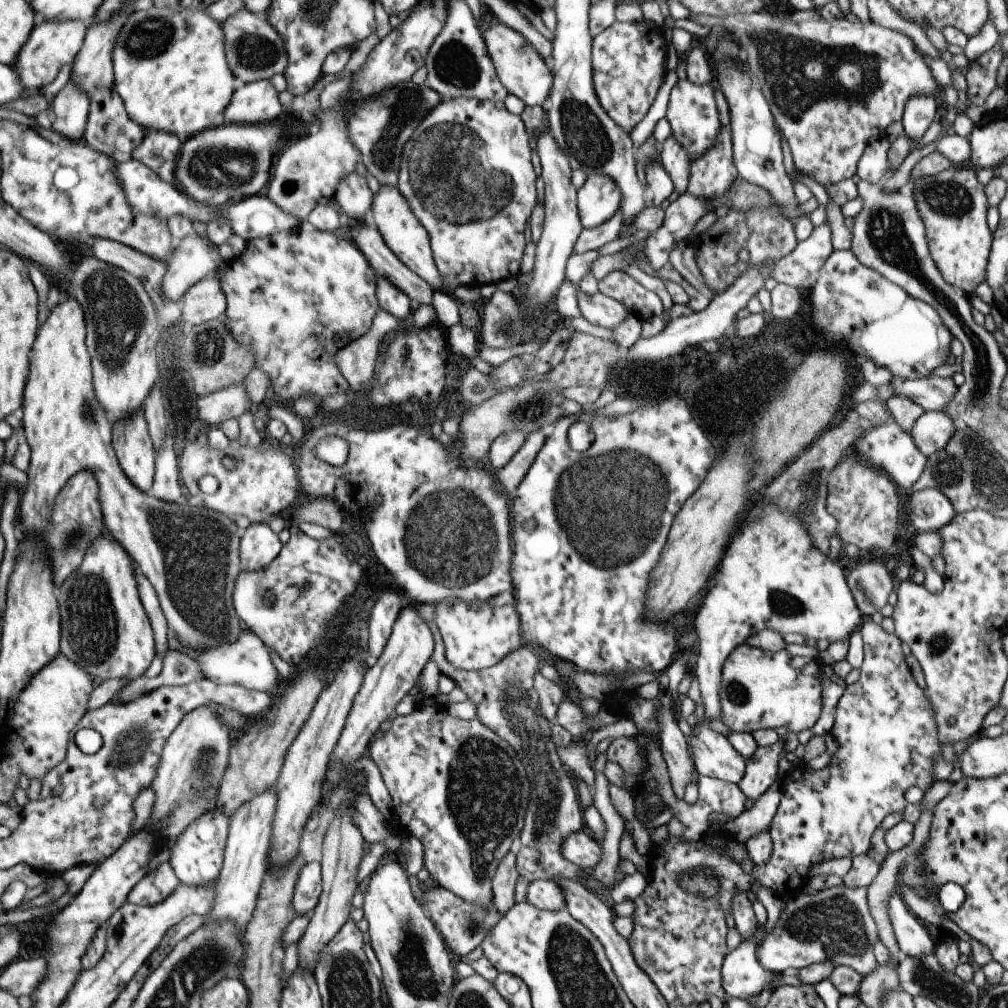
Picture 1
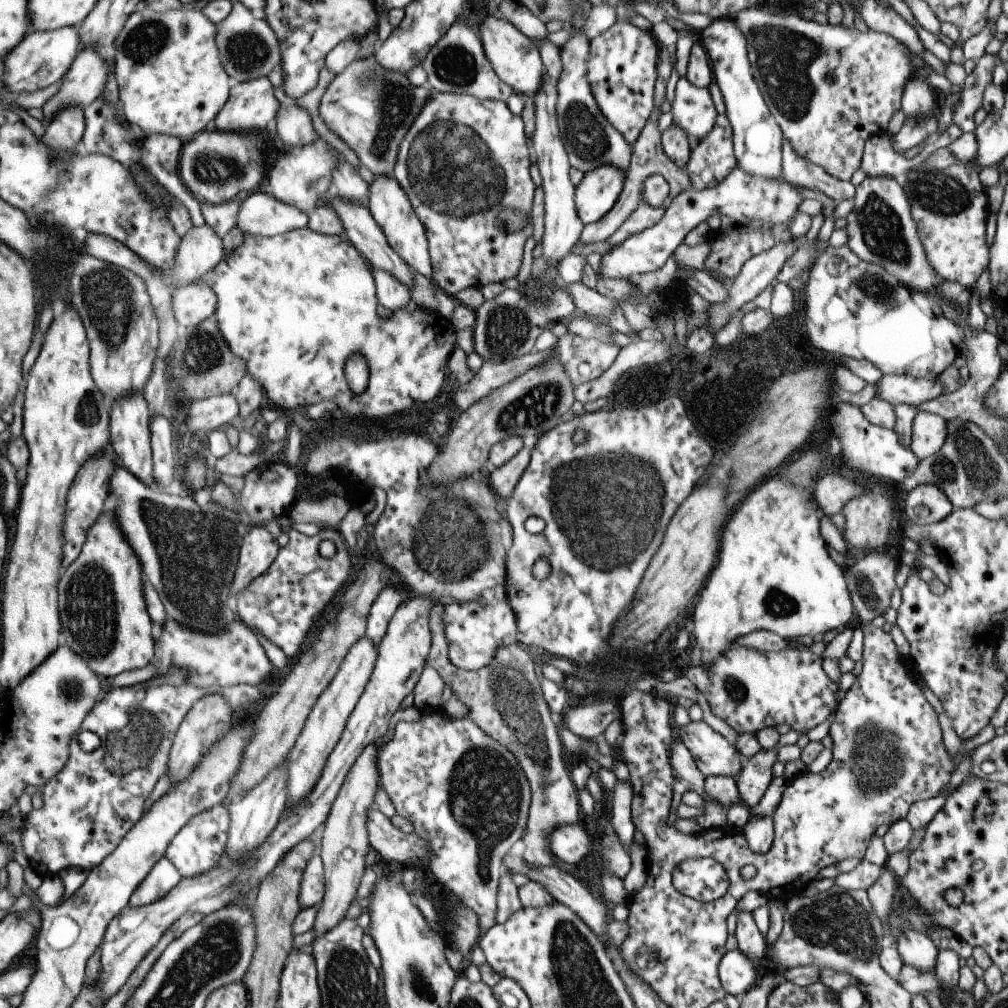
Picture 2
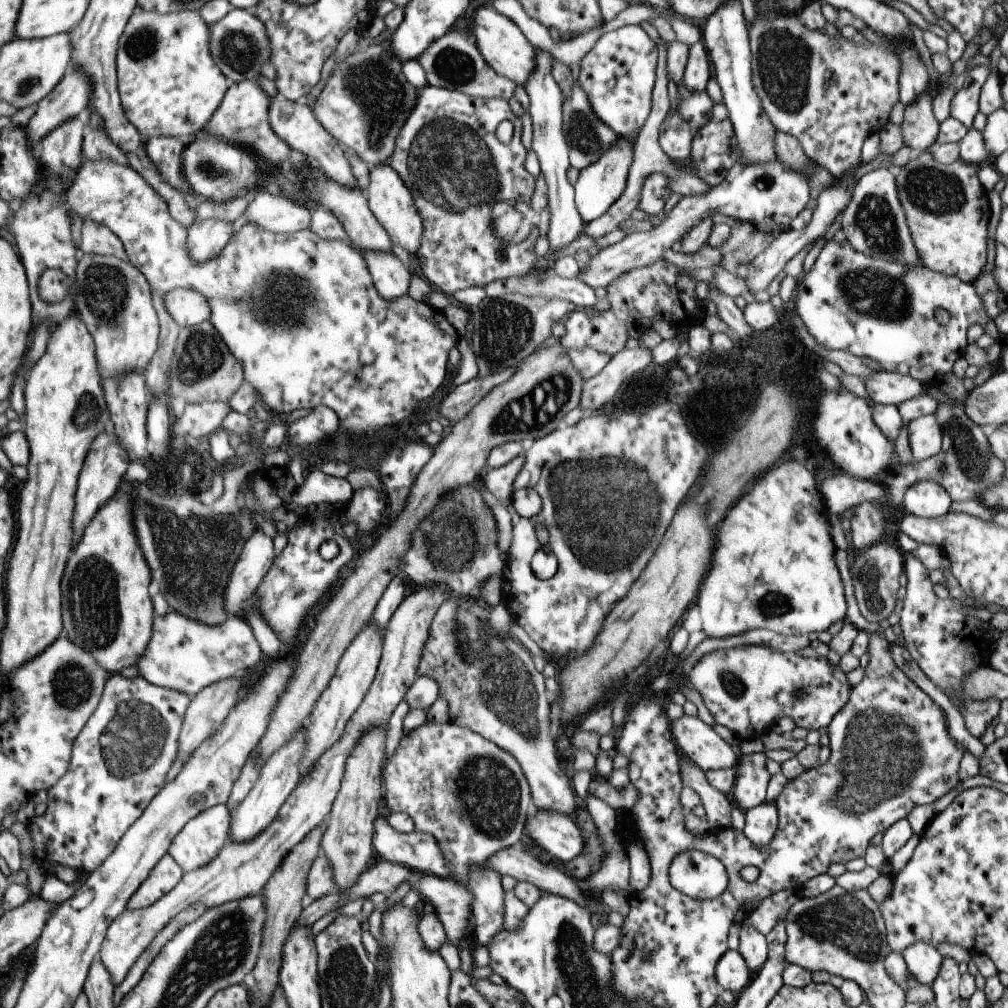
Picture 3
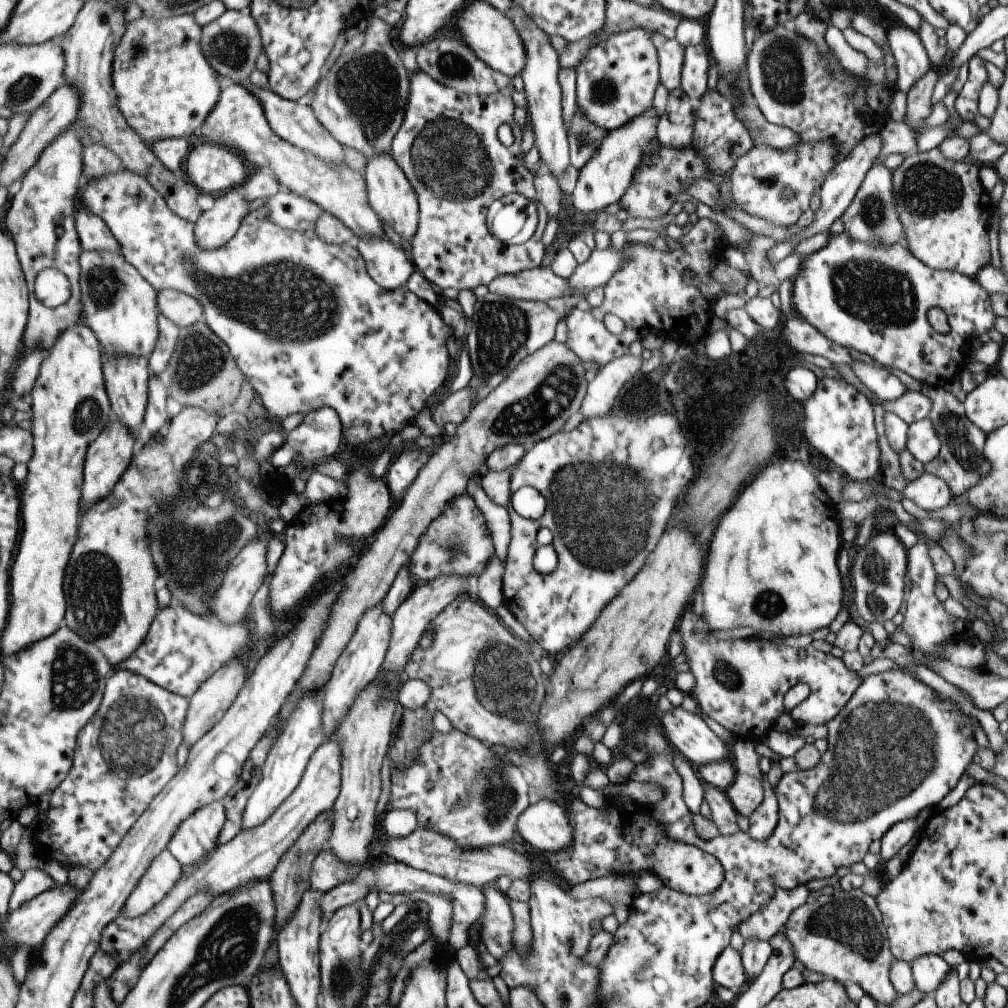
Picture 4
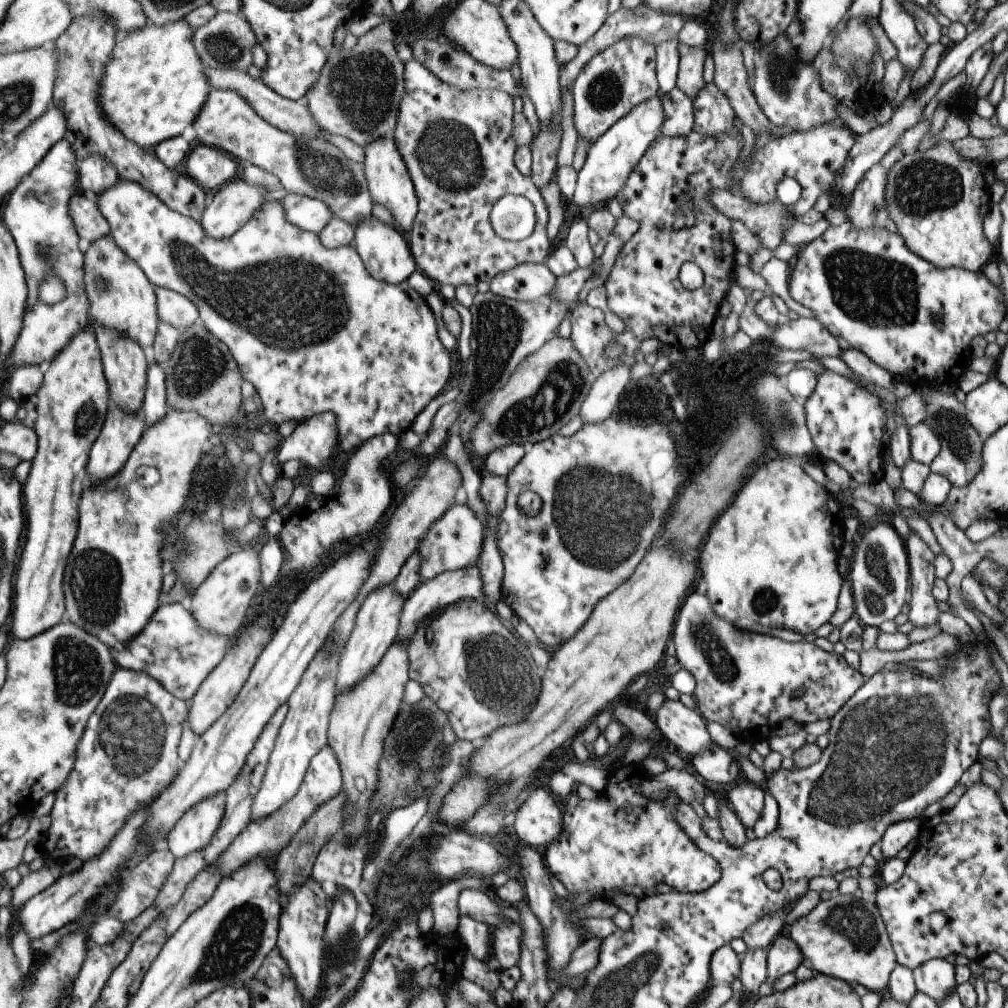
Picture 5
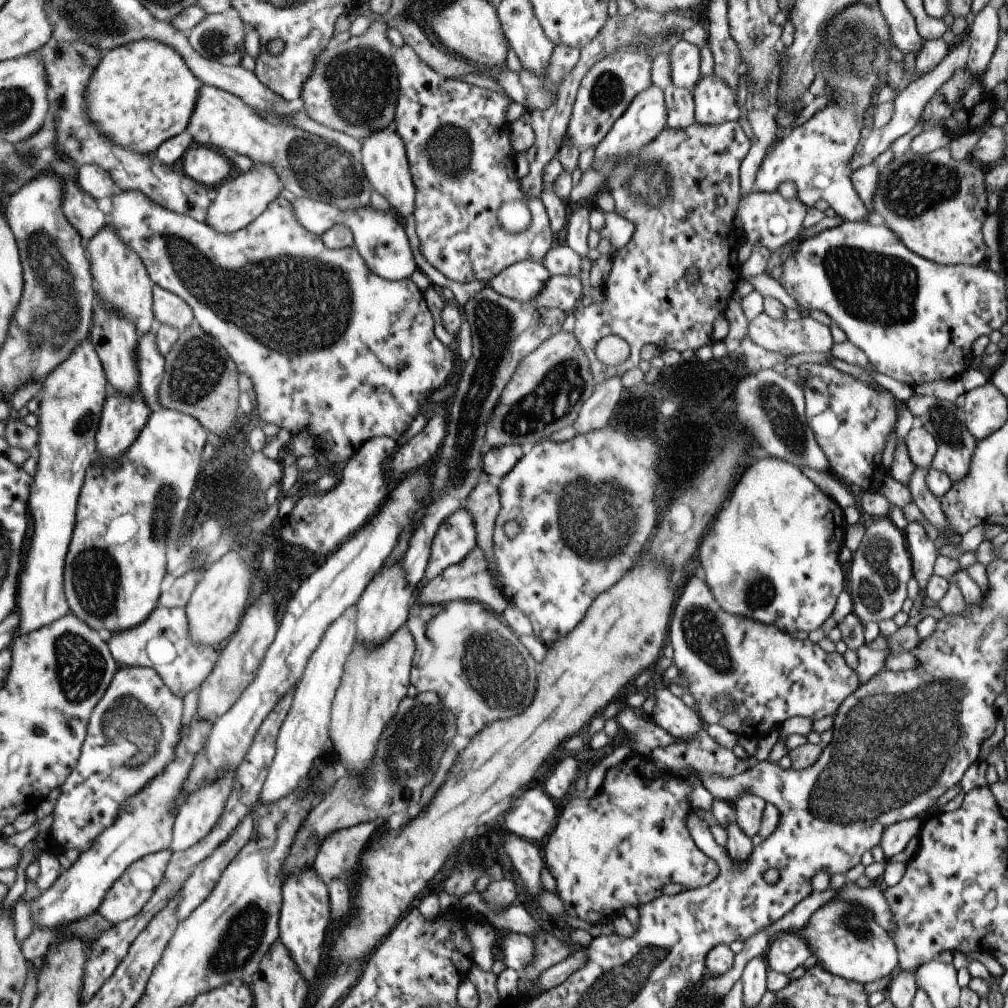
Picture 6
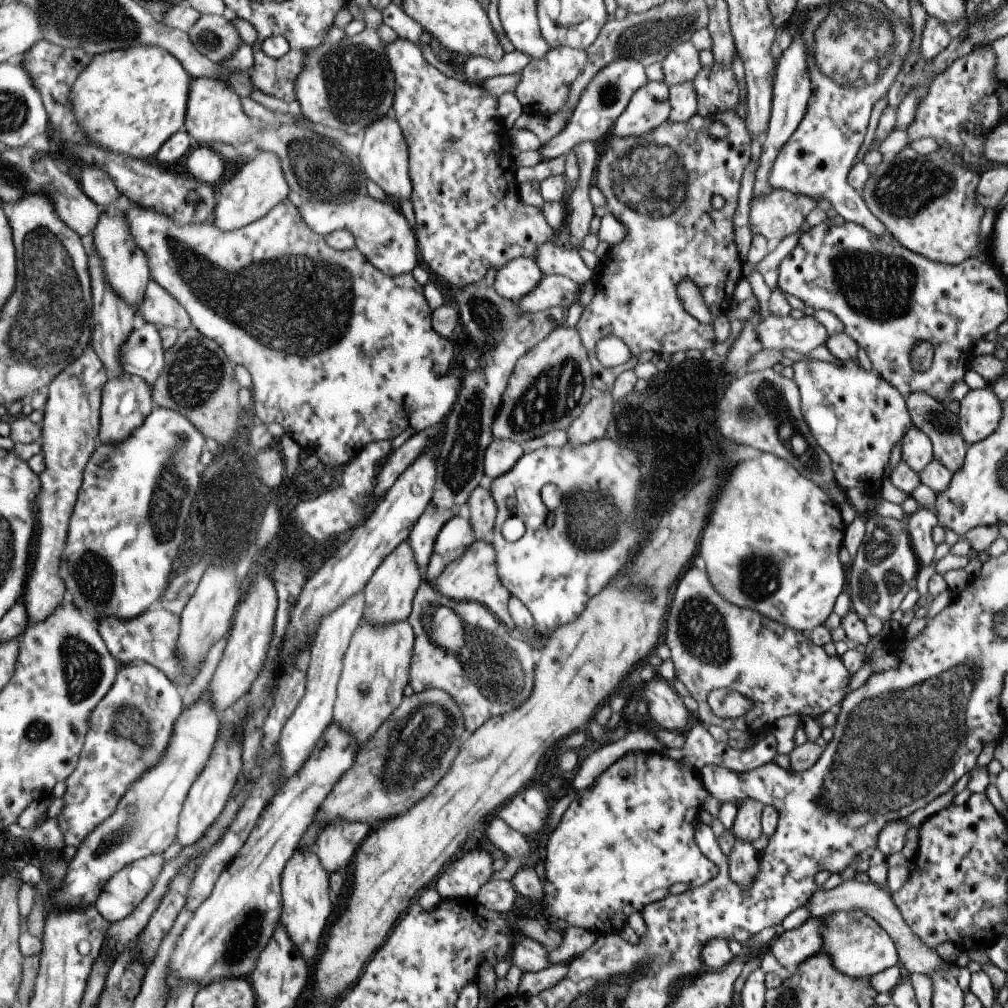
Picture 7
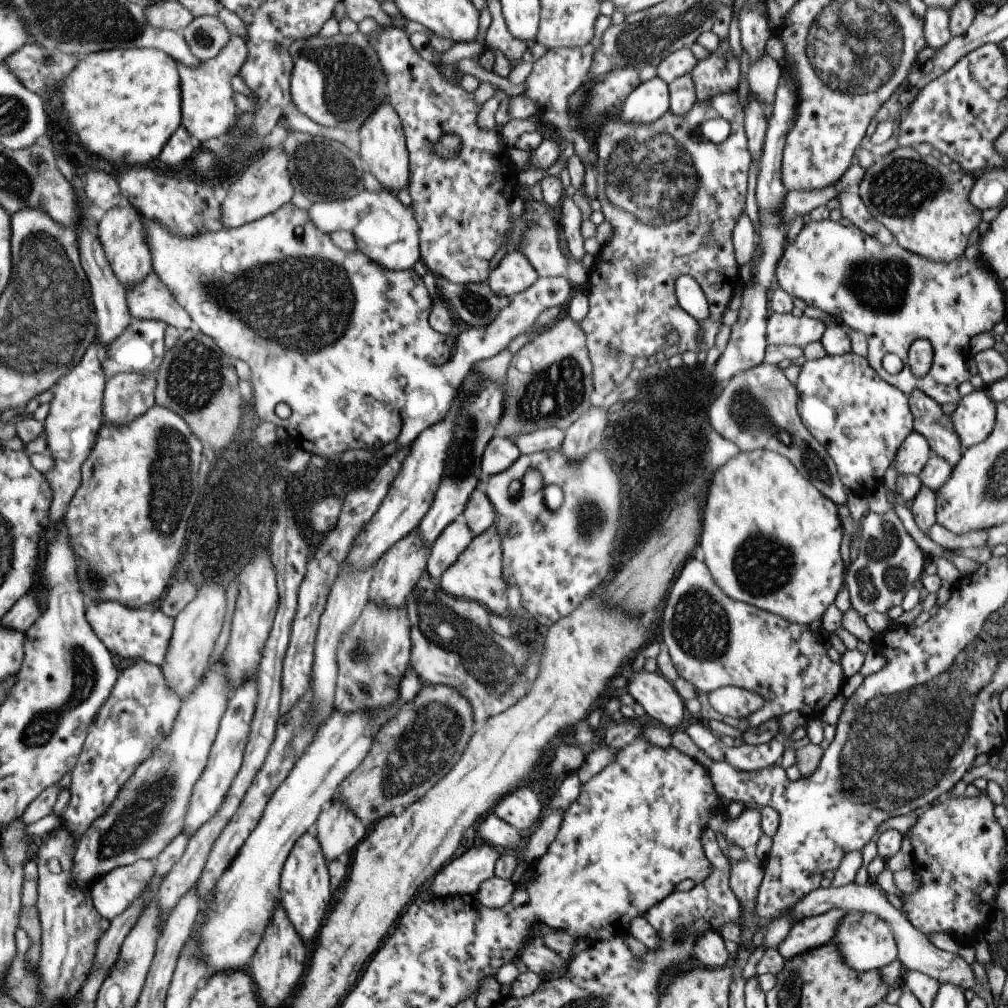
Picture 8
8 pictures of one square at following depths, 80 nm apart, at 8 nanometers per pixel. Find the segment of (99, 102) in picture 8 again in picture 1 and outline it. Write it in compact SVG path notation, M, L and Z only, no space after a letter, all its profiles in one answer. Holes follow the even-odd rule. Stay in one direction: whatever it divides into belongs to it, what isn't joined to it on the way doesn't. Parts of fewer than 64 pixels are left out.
M152 6L144 11L133 11L126 18L114 48L114 87L124 100L130 119L147 131L176 134L183 143L217 126L218 116L235 89L235 76L229 68L222 40L219 21L206 10Z

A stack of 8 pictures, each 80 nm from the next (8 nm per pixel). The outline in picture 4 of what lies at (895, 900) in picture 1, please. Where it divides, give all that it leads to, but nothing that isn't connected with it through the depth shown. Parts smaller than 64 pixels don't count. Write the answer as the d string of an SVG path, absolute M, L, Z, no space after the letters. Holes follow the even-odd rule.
M923 955L909 964L914 987L926 995L937 990L946 973L950 971L950 966L937 955Z

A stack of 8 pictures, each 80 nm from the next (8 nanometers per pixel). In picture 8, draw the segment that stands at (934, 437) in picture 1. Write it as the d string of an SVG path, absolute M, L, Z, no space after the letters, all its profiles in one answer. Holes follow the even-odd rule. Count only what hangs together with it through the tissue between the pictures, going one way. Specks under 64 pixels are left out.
M911 431L899 445L890 464L897 475L918 476L923 470L931 453L925 437L917 431Z

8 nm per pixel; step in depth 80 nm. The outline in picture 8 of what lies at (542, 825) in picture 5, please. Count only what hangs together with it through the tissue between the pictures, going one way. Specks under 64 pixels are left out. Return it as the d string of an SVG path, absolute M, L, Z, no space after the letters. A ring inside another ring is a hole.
M519 786L504 794L492 808L492 813L517 832L527 830L541 812L541 804L531 789Z

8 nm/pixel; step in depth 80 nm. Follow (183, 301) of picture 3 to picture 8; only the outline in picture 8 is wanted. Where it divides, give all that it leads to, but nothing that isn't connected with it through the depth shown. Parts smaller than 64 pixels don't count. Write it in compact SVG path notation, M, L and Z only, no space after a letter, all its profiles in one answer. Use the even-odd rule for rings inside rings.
M153 270L142 283L126 289L133 318L165 321L181 332L194 328L194 318Z

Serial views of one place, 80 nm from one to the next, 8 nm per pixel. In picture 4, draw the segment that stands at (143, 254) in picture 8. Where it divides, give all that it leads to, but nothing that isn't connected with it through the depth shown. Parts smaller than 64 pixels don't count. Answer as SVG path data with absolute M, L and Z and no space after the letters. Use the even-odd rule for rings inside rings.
M83 250L80 263L84 323L95 331L102 344L102 353L132 357L152 354L160 335L157 316L161 316L154 285L121 252Z

